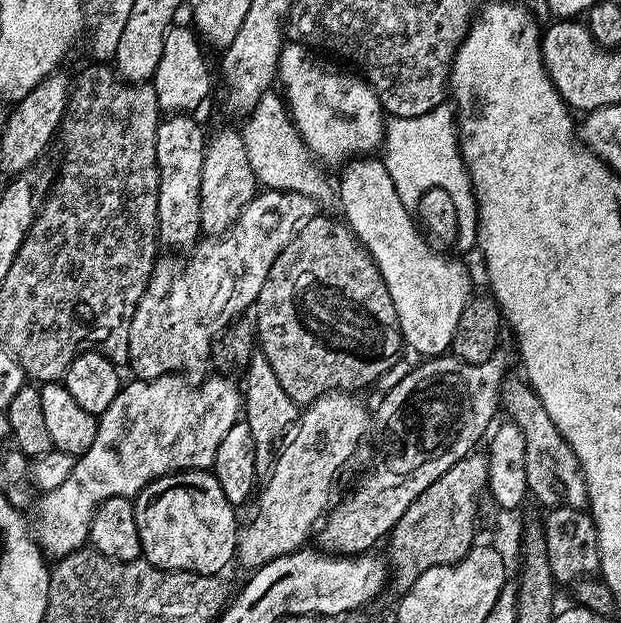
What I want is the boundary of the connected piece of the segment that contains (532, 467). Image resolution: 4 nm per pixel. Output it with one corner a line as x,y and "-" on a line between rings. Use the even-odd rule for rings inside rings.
506,378
501,385
500,406
508,418
523,433
525,442
525,465
527,467
527,485
529,495
542,503
542,508
578,507
584,508
589,501
587,485
581,472
579,461
567,445
567,441
559,433
555,421
551,421
551,413
543,409
537,392
529,386
524,378

